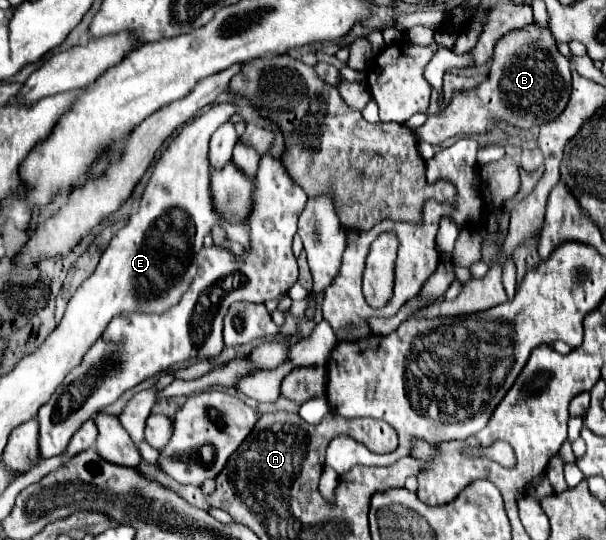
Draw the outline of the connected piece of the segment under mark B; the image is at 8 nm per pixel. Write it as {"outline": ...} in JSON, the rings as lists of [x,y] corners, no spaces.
{"outline":[[[536,22],[512,30],[496,44],[496,56],[492,58],[490,76],[474,90],[454,94],[448,108],[438,118],[428,118],[424,126],[413,130],[418,142],[430,142],[438,146],[446,138],[456,134],[484,134],[494,124],[490,118],[504,118],[528,130],[534,122],[542,124],[556,118],[570,98],[570,62],[560,54],[556,38],[548,26]]]}

